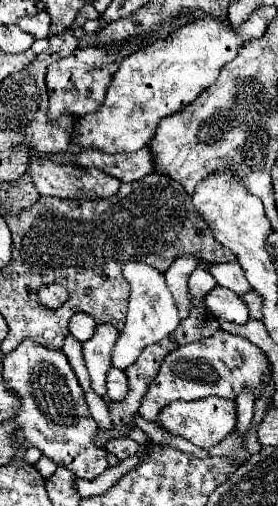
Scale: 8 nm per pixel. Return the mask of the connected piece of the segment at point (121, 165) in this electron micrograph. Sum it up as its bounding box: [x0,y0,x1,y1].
[77,147,155,183]

